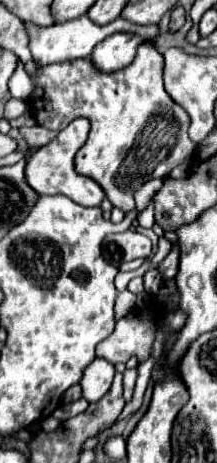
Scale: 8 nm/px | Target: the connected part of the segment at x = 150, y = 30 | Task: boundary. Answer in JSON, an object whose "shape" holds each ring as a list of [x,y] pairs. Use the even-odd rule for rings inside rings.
{"shape":[[[80,16],[76,20],[70,20],[70,22],[60,22],[60,24],[54,24],[54,26],[48,26],[48,28],[40,28],[36,24],[26,24],[28,28],[28,34],[30,34],[30,50],[32,50],[32,56],[34,60],[40,64],[40,66],[46,66],[46,64],[56,64],[56,62],[62,62],[62,60],[74,60],[74,58],[84,58],[84,56],[90,56],[92,54],[92,48],[96,44],[100,44],[106,36],[114,34],[114,32],[136,32],[140,36],[144,36],[146,40],[154,38],[158,34],[158,26],[138,26],[138,24],[132,24],[124,18],[118,18],[106,26],[98,26],[94,24],[88,16]]]}

